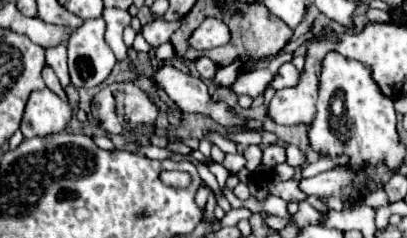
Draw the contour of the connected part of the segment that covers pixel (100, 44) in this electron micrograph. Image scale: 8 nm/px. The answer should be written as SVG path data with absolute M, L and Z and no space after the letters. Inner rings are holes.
M102 17L86 19L68 39L70 81L76 87L96 87L108 79L116 65L116 55L104 41L106 23ZM90 59L90 61L78 61Z

